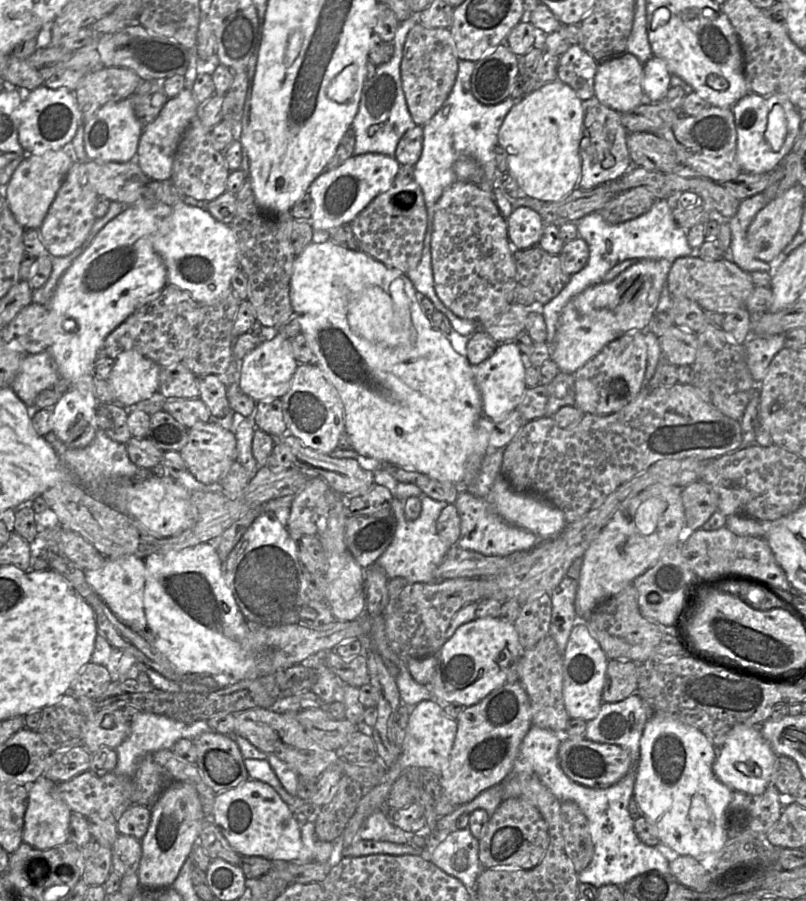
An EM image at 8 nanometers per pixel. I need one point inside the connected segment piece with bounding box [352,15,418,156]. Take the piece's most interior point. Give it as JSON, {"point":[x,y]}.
{"point":[383,117]}

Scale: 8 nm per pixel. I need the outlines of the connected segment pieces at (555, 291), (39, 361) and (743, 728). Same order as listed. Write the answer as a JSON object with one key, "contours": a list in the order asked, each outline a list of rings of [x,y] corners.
{"contours":[[[[538,245],[525,250],[515,249],[513,256],[516,265],[517,282],[530,289],[536,303],[540,305],[544,305],[556,297],[572,276],[564,272],[559,255],[549,254]]],[[[43,351],[24,356],[11,387],[25,405],[33,409],[37,395],[53,388],[60,378],[52,355]]],[[[737,725],[728,733],[723,745],[718,748],[713,772],[734,792],[759,795],[772,784],[777,756],[762,735],[759,726]]]]}

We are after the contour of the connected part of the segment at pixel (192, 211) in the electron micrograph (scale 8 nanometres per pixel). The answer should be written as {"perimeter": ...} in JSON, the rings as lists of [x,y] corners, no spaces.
{"perimeter":[[[177,204],[169,216],[160,222],[156,250],[164,262],[168,284],[189,294],[200,304],[215,303],[224,294],[232,291],[232,278],[240,269],[238,244],[232,228],[217,221],[206,208]]]}

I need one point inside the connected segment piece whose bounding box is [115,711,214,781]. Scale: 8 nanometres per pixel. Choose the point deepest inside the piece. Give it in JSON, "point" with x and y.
{"point":[149,732]}

